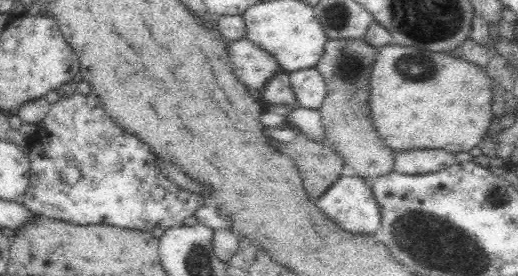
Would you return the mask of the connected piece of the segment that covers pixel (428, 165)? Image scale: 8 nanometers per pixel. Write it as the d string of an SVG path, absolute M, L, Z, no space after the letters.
M412 149L395 153L393 171L402 174L435 173L455 162L454 154L445 150Z

